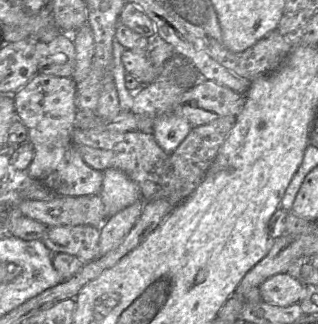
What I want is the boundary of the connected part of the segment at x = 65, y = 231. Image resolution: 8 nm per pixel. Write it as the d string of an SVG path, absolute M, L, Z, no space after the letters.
M91 225L47 227L41 238L52 254L71 254L84 263L98 257L99 239L100 227Z

